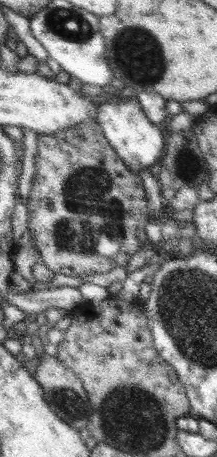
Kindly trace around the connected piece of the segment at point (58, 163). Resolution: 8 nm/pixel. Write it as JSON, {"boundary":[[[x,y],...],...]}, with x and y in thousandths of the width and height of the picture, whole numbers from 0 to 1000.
{"boundary":[[[438,265],[281,282],[244,295],[180,293],[161,370],[129,438],[129,503],[184,554],[189,575],[217,586],[327,604],[479,600],[576,582],[622,554],[682,536],[668,495],[691,488],[691,473],[650,385],[530,337]]]}

